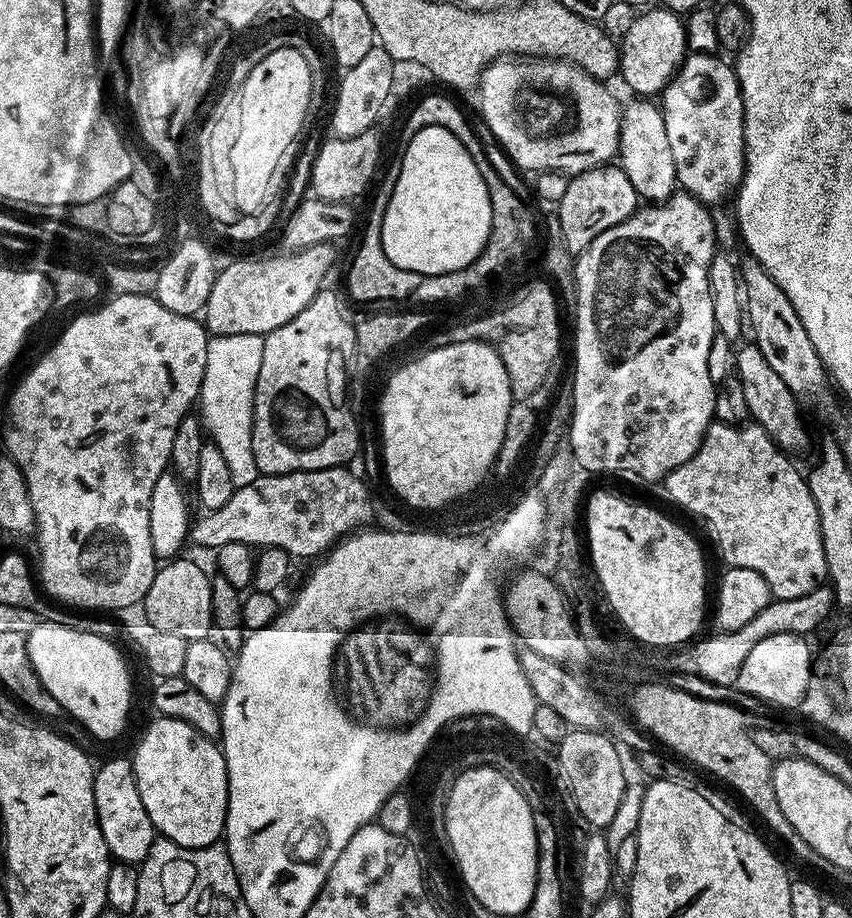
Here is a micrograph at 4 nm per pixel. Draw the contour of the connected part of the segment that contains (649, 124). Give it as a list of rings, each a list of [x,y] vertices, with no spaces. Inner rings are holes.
[[[632,98],[629,104],[623,105],[620,114],[620,151],[618,153],[618,165],[630,178],[630,183],[637,191],[639,199],[644,202],[663,202],[672,197],[677,191],[676,167],[674,166],[674,154],[670,154],[670,141],[666,138],[666,122],[659,103],[648,98]]]

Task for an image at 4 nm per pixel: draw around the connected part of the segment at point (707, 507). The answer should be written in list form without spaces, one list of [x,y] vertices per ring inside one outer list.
[[[714,422],[706,430],[702,438],[699,450],[678,470],[674,470],[670,475],[664,477],[662,487],[668,491],[668,496],[680,508],[685,508],[688,512],[693,512],[696,516],[701,516],[708,523],[708,528],[712,531],[712,536],[716,539],[716,548],[720,551],[723,562],[729,568],[745,568],[746,570],[758,570],[762,578],[770,586],[773,597],[777,600],[782,598],[802,598],[802,594],[810,594],[810,590],[821,587],[828,580],[828,567],[826,566],[826,554],[822,548],[822,530],[818,522],[818,506],[814,506],[814,494],[810,494],[810,486],[803,471],[792,465],[793,457],[784,449],[779,448],[770,438],[770,434],[763,426],[755,422],[730,425],[726,423]]]

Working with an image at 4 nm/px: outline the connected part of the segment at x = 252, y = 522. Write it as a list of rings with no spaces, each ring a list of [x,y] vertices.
[[[347,466],[323,468],[309,472],[287,472],[277,476],[258,475],[254,482],[236,488],[230,501],[218,510],[197,515],[190,529],[191,543],[200,548],[215,550],[229,542],[242,542],[252,548],[280,548],[293,559],[319,557],[335,547],[345,536],[369,525],[373,521],[372,496],[368,494],[367,483],[350,474]]]

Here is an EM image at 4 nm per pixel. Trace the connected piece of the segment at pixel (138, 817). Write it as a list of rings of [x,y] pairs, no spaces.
[[[127,755],[116,756],[113,760],[108,760],[104,765],[95,769],[94,778],[94,806],[98,814],[98,826],[102,830],[102,838],[106,838],[108,855],[113,861],[139,866],[148,857],[148,851],[152,841],[157,839],[158,833],[152,827],[150,814],[146,814],[146,806],[142,806],[142,794],[138,794],[138,782],[132,769],[131,759]]]

